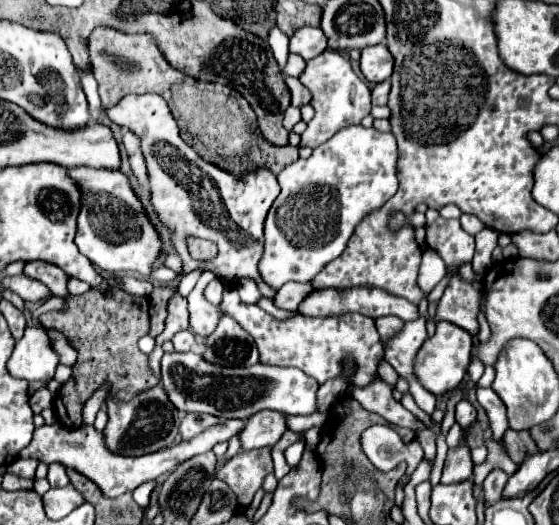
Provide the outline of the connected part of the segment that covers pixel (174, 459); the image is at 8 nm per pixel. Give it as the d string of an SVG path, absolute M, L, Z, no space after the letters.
M222 420L220 424L204 430L202 434L198 434L196 438L192 438L188 442L180 442L180 444L168 446L160 452L152 452L152 454L144 454L144 456L124 458L122 454L112 454L108 450L108 446L104 446L104 432L96 430L94 426L82 426L76 430L68 430L66 426L56 422L52 426L44 424L44 426L36 428L32 442L28 444L28 448L24 448L20 452L20 458L36 458L44 464L58 462L58 464L70 466L70 468L78 470L80 474L84 474L86 478L90 478L106 498L118 498L120 494L132 492L136 486L144 484L146 480L172 472L180 462L184 462L196 454L212 450L214 444L230 440L234 434L238 434L244 428L244 424L246 424L244 420Z

